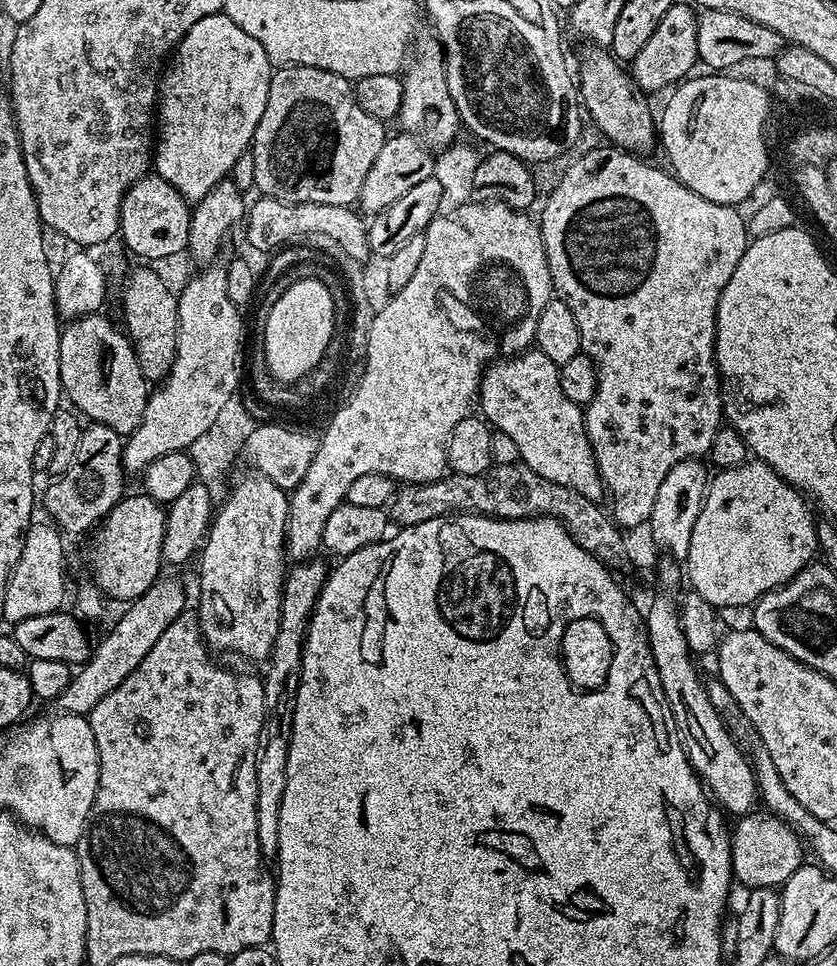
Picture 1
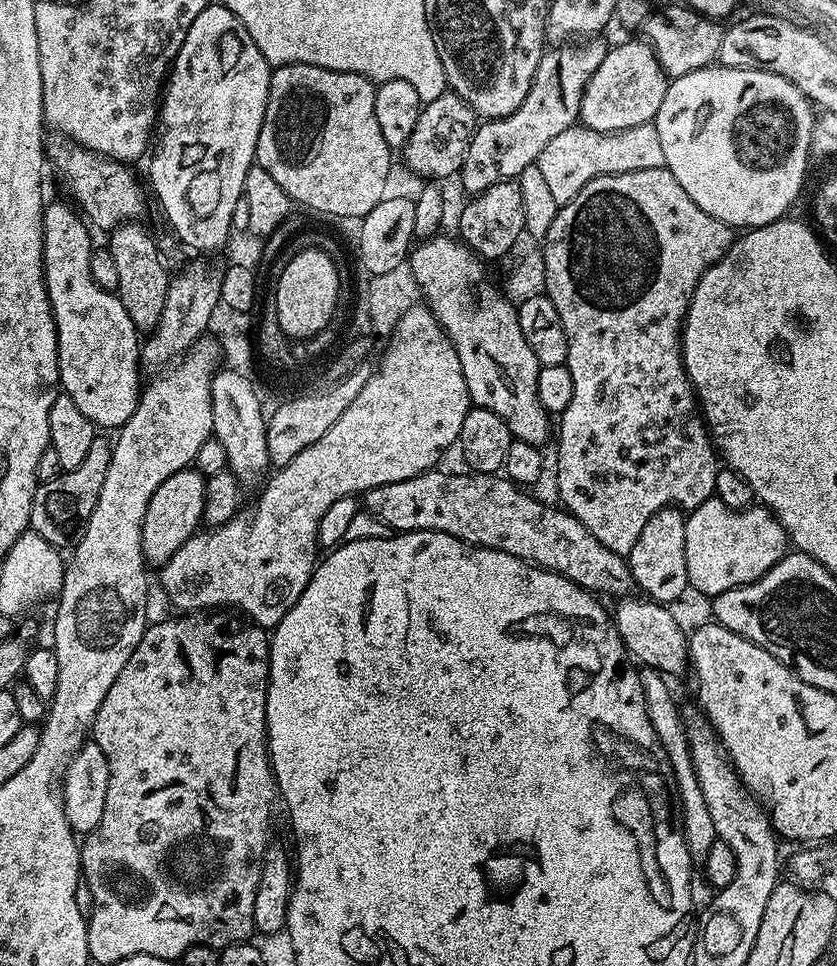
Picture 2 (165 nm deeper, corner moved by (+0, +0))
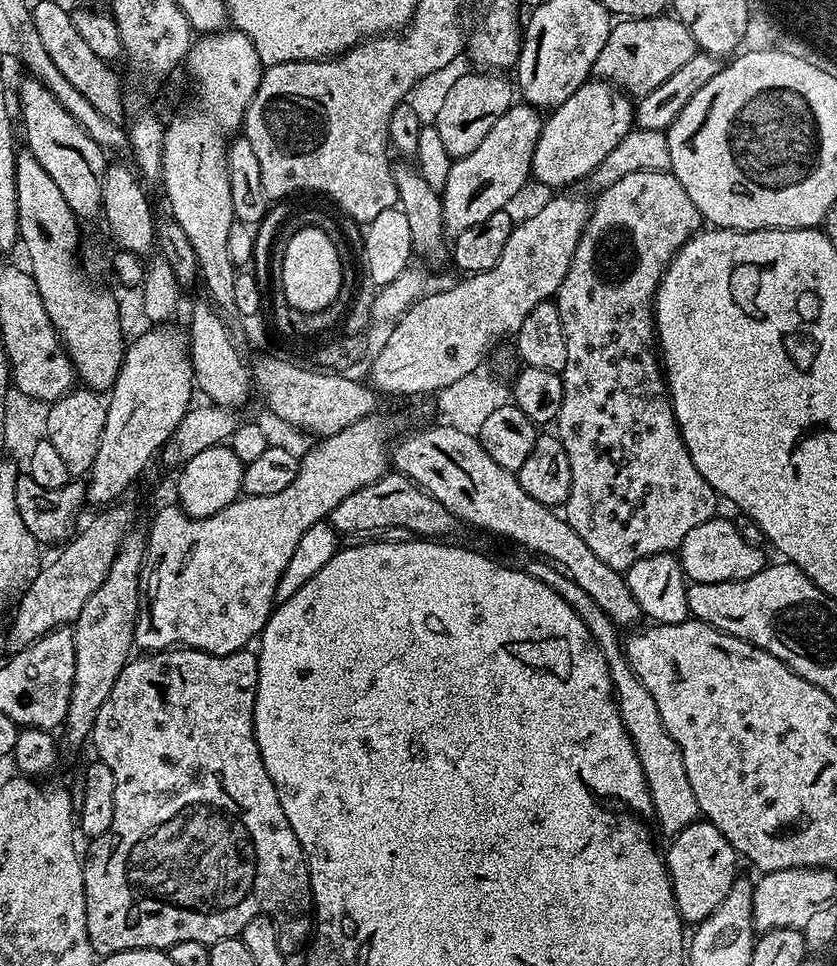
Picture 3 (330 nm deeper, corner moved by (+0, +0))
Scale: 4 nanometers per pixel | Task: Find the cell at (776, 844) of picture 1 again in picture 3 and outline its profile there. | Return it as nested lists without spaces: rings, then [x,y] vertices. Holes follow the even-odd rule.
[[[703,818],[686,826],[686,830],[675,833],[671,840],[672,845],[668,852],[666,848],[666,863],[668,876],[672,879],[676,908],[680,912],[681,920],[695,926],[714,914],[714,910],[718,910],[718,905],[722,903],[722,898],[730,894],[730,886],[734,886],[738,879],[738,854],[732,843]]]

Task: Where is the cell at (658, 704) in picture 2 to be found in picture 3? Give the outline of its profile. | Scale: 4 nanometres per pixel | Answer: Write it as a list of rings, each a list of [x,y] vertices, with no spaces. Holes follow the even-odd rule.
[[[532,558],[526,564],[526,571],[538,582],[550,586],[558,595],[576,611],[582,618],[582,622],[590,630],[592,637],[600,645],[602,654],[606,658],[606,666],[610,670],[612,679],[612,690],[616,698],[616,705],[622,718],[622,726],[630,734],[634,742],[634,750],[638,754],[638,762],[642,762],[642,774],[648,783],[650,798],[654,809],[654,820],[660,828],[667,834],[675,834],[686,830],[686,826],[696,823],[701,819],[698,798],[694,798],[694,790],[690,790],[690,778],[686,778],[686,766],[682,762],[682,750],[674,738],[662,726],[662,714],[658,714],[658,706],[654,706],[654,698],[650,698],[650,690],[642,686],[642,682],[636,674],[630,662],[624,656],[624,646],[622,636],[619,636],[617,625],[612,623],[611,618],[578,586],[578,582],[571,580],[557,565],[543,559]]]

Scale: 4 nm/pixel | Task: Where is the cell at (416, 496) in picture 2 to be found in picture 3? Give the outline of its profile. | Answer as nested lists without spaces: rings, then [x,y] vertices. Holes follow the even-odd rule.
[[[392,470],[370,486],[362,486],[362,490],[354,490],[354,494],[342,498],[342,502],[334,506],[330,524],[345,537],[360,538],[364,536],[363,532],[372,532],[375,528],[405,527],[416,538],[448,538],[458,521],[438,498],[419,488],[410,477]]]

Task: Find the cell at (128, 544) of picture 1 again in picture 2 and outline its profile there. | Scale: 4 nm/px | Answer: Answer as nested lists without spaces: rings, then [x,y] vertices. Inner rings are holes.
[[[186,467],[178,474],[170,474],[170,478],[166,478],[166,482],[154,490],[154,498],[150,498],[144,519],[144,558],[149,565],[163,566],[178,550],[178,546],[196,535],[204,519],[207,489],[206,477]]]

